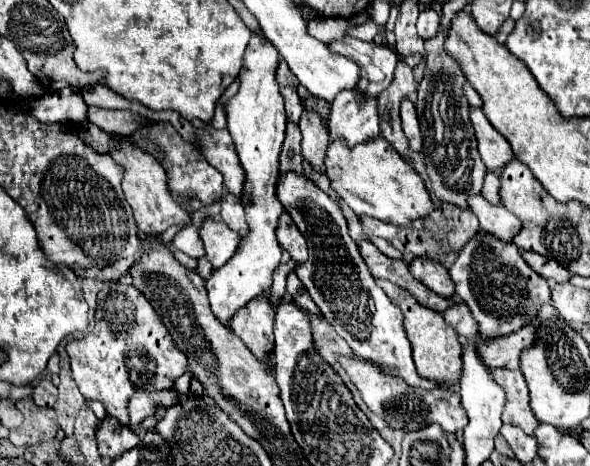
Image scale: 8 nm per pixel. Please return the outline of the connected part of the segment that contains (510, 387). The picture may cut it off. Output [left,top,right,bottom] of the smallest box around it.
[492,369,538,437]

